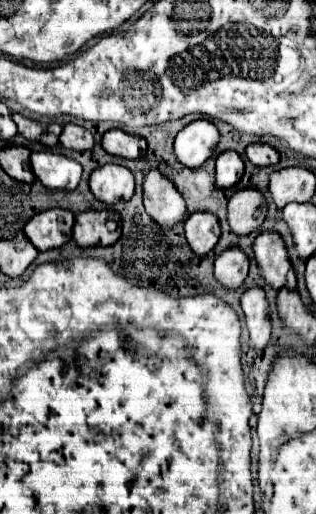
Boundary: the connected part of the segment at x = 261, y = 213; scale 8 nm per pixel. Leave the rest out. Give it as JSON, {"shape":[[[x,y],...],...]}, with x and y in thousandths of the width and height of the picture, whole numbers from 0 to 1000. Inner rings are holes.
{"shape":[[[801,364],[750,372],[718,399],[718,430],[744,457],[788,457],[839,430],[845,399],[826,375]]]}

